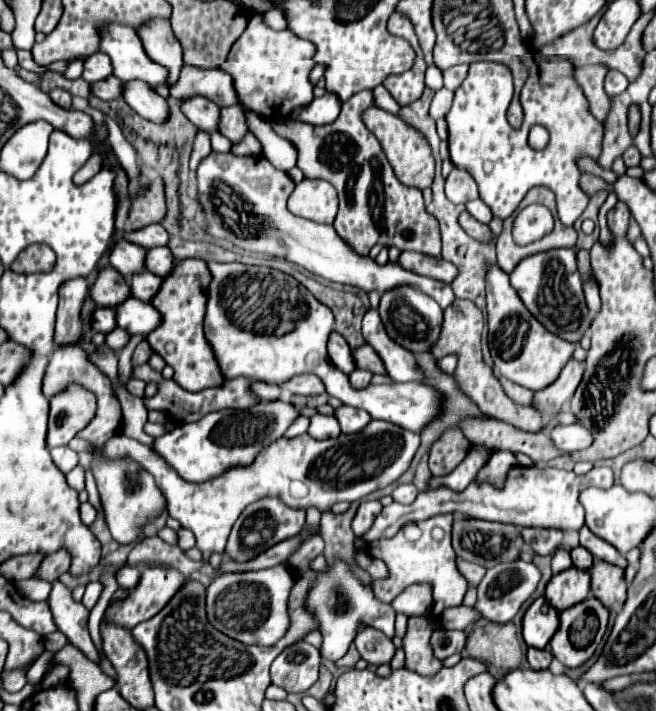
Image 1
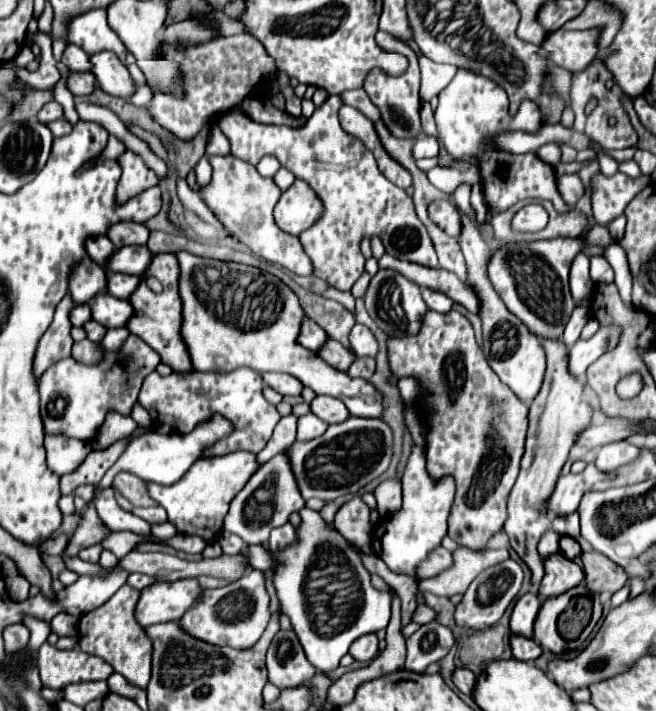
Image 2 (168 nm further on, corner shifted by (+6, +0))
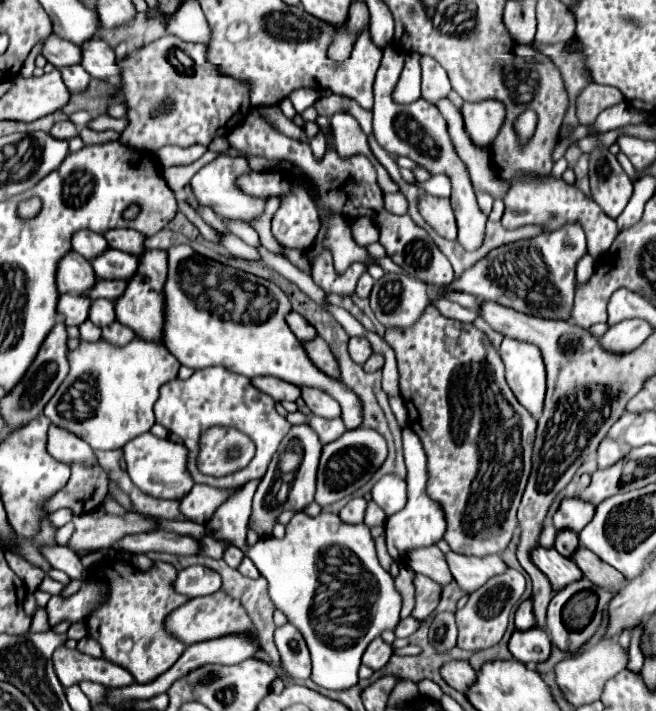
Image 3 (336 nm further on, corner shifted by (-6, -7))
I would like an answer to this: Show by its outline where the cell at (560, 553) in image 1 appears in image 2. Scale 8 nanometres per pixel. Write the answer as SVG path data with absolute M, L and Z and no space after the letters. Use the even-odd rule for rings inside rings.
M548 531L548 533L544 533L544 537L540 539L540 543L538 543L538 551L540 551L540 555L546 559L548 555L554 555L554 553L558 553L560 551L560 535L558 533L554 533L554 531Z

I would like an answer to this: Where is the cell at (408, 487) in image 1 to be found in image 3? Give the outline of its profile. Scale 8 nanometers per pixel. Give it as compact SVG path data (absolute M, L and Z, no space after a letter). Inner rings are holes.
M386 474L374 484L370 494L372 500L386 512L386 516L392 516L406 504L406 482L396 474Z

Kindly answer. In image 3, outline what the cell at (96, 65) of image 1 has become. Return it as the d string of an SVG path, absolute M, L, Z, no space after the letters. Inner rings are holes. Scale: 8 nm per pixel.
M50 34L44 40L42 56L56 68L74 66L74 64L80 64L82 60L80 48L76 48L76 44L68 44L68 40L60 40L56 34Z

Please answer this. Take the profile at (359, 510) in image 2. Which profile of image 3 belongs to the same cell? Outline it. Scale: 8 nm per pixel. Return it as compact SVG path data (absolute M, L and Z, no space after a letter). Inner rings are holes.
M352 498L342 510L340 510L340 518L346 524L360 524L364 520L364 508L366 508L366 500L364 498Z

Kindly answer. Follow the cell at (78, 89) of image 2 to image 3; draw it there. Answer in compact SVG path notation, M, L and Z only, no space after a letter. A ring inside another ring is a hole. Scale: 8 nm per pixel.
M76 64L76 66L72 66L72 68L62 68L60 74L62 74L62 80L64 80L66 88L68 88L72 94L74 94L74 92L82 92L82 90L88 86L88 82L90 82L90 74L88 74L80 64Z

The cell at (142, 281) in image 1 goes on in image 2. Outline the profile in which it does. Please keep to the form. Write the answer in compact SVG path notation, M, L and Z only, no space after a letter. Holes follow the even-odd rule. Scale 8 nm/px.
M112 273L108 275L108 293L118 299L128 299L132 291L136 291L138 283L140 283L140 277L132 277L126 273Z

